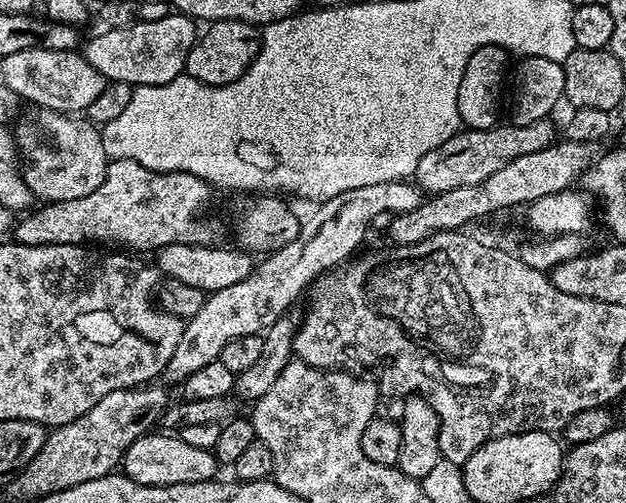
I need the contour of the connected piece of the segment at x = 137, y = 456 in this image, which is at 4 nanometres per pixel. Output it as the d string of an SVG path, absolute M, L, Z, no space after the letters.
M176 433L156 434L139 435L125 449L122 473L130 481L134 481L138 485L165 487L166 485L210 483L217 478L218 464L212 451L198 449L195 445L186 445L186 441L182 441L179 434Z

